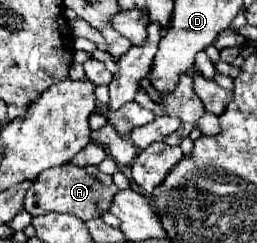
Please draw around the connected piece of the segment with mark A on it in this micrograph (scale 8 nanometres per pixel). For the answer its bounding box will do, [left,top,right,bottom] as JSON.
[24,162,118,220]

